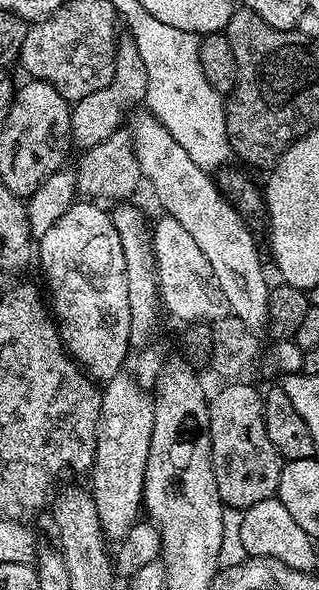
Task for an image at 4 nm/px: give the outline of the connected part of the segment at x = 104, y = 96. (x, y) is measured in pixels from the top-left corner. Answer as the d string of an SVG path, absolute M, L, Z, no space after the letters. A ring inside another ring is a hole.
M123 39L114 56L113 82L103 92L88 94L87 97L75 101L71 107L70 136L73 147L82 152L86 151L119 131L126 112L128 111L128 114L145 99L147 84L147 70L137 46L132 39Z

